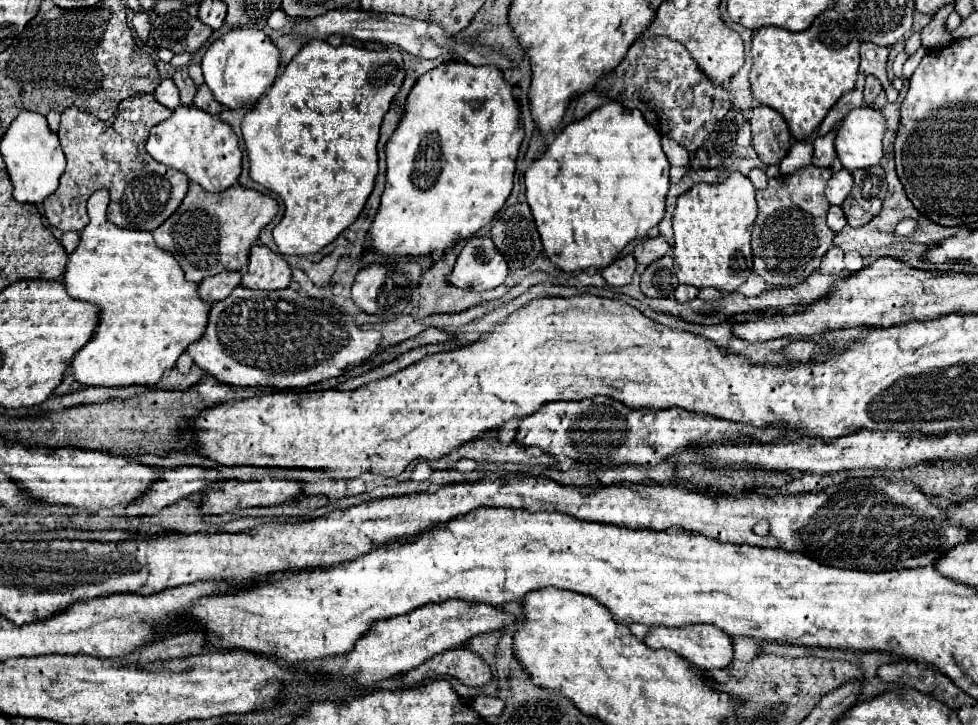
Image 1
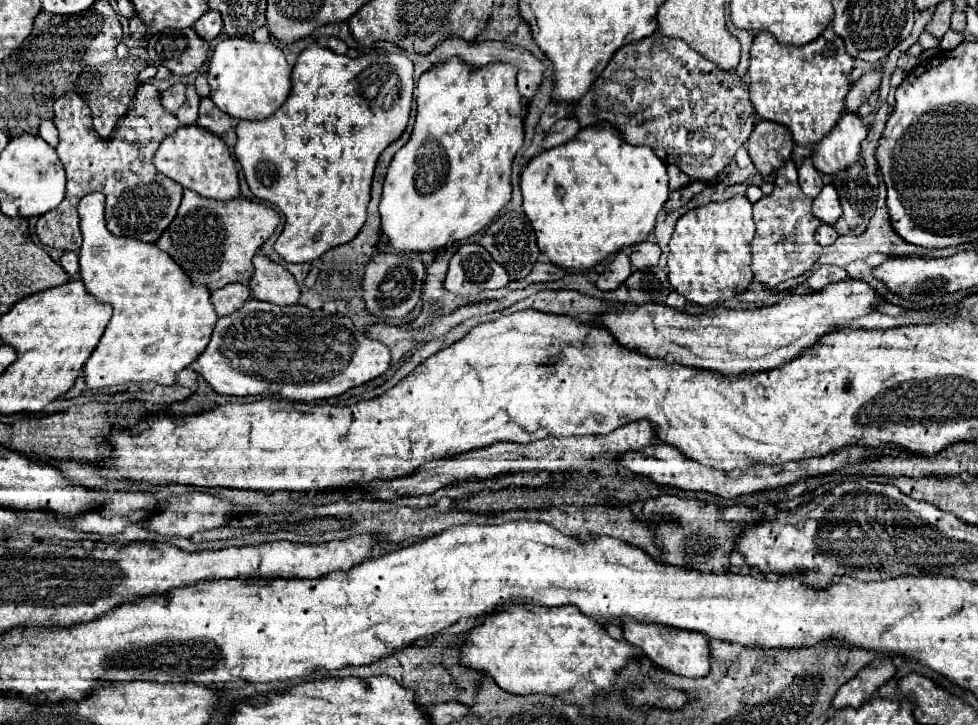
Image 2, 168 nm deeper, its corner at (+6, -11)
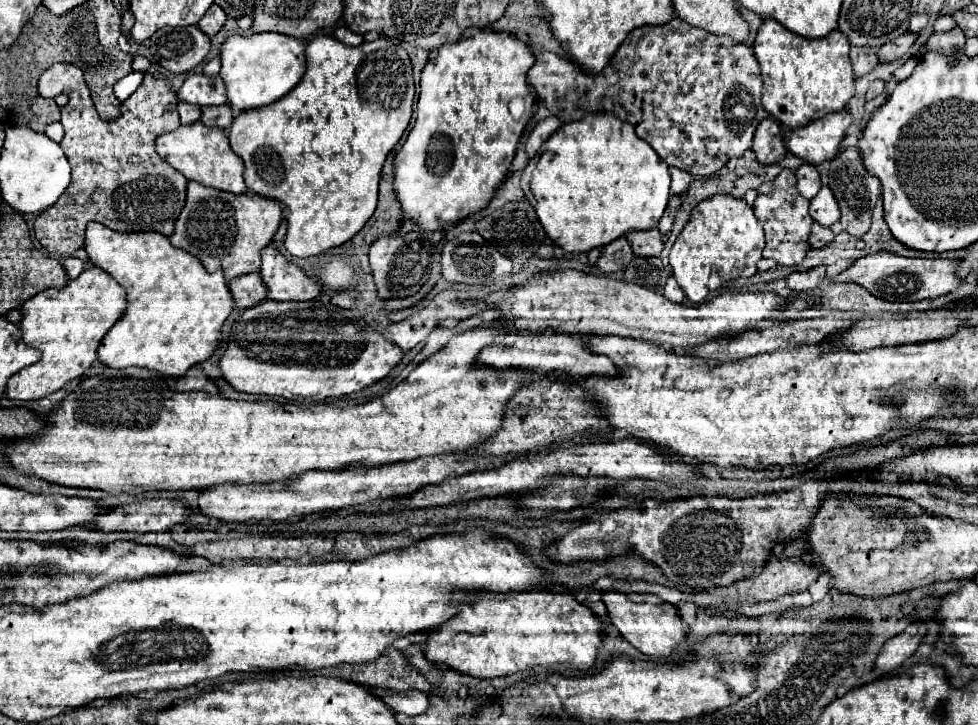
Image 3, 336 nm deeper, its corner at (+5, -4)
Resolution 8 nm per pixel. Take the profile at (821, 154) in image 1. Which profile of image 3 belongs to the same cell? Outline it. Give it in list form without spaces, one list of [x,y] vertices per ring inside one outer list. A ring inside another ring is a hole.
[[[803,164],[799,170],[795,170],[795,174],[797,174],[797,190],[801,192],[803,198],[811,200],[821,188],[821,176],[817,168],[813,164]]]

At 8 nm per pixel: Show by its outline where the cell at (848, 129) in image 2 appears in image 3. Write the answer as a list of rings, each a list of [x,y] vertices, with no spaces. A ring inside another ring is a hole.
[[[841,110],[835,114],[827,114],[819,122],[811,122],[799,130],[785,130],[787,148],[803,158],[809,164],[823,164],[837,156],[839,146],[847,134],[847,128],[853,124],[853,116],[849,110]]]

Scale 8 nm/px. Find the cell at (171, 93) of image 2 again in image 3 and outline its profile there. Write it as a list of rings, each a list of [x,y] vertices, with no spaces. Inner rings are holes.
[[[189,74],[185,82],[181,84],[177,98],[181,102],[191,102],[199,106],[211,106],[211,104],[225,104],[225,86],[219,76],[209,78],[205,74]]]

